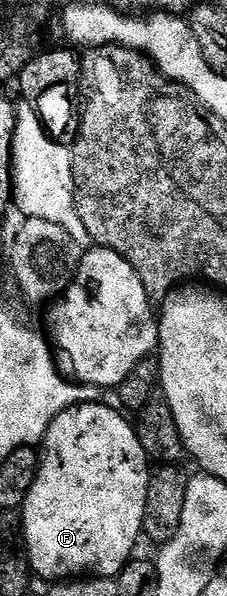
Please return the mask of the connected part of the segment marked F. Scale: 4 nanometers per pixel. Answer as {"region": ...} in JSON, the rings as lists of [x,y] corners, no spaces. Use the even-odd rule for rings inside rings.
{"region":[[[85,402],[79,406],[72,406],[66,412],[59,414],[50,424],[46,432],[42,449],[39,451],[40,465],[36,467],[36,478],[32,482],[30,492],[26,496],[22,507],[24,514],[24,546],[26,561],[35,577],[56,578],[52,580],[72,580],[77,576],[84,576],[87,570],[97,578],[115,579],[123,568],[128,565],[130,559],[136,553],[136,541],[141,541],[144,532],[144,517],[146,516],[146,504],[148,503],[148,489],[152,479],[150,459],[148,453],[142,448],[142,444],[136,435],[136,427],[131,421],[123,418],[125,415],[119,409],[111,410],[100,402]]]}

